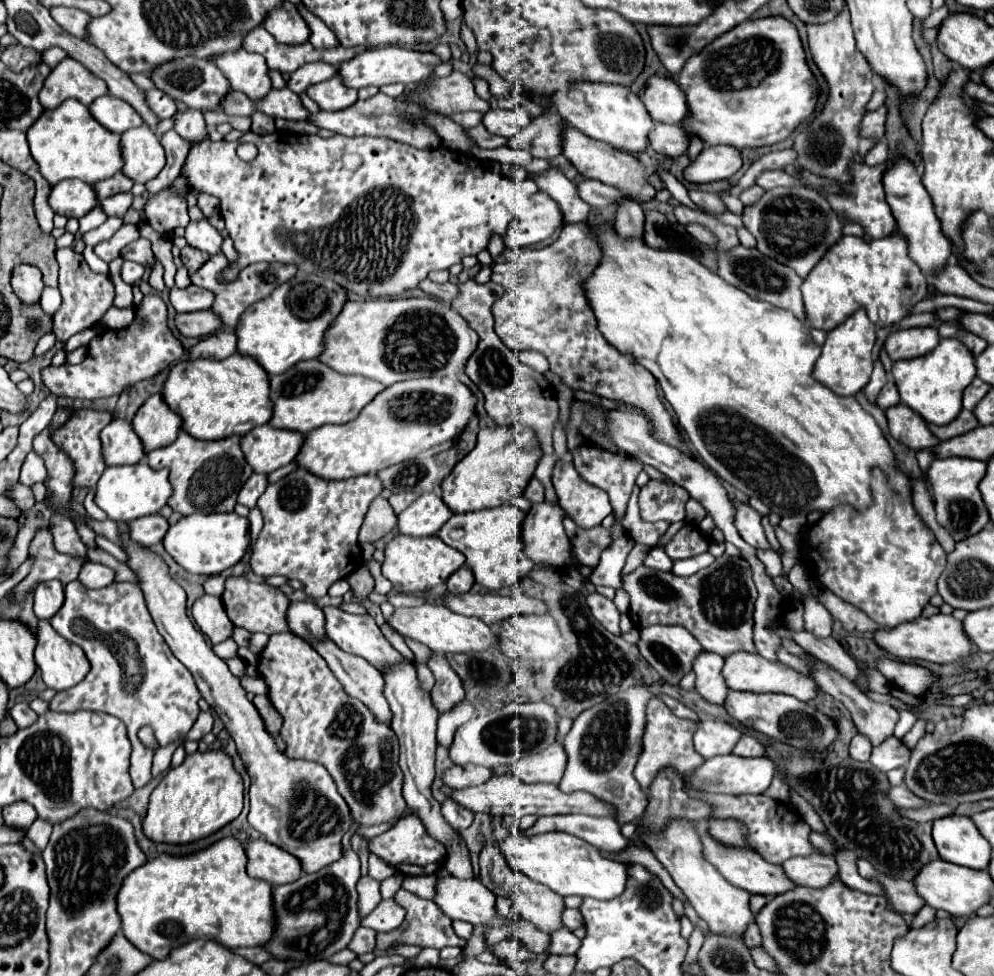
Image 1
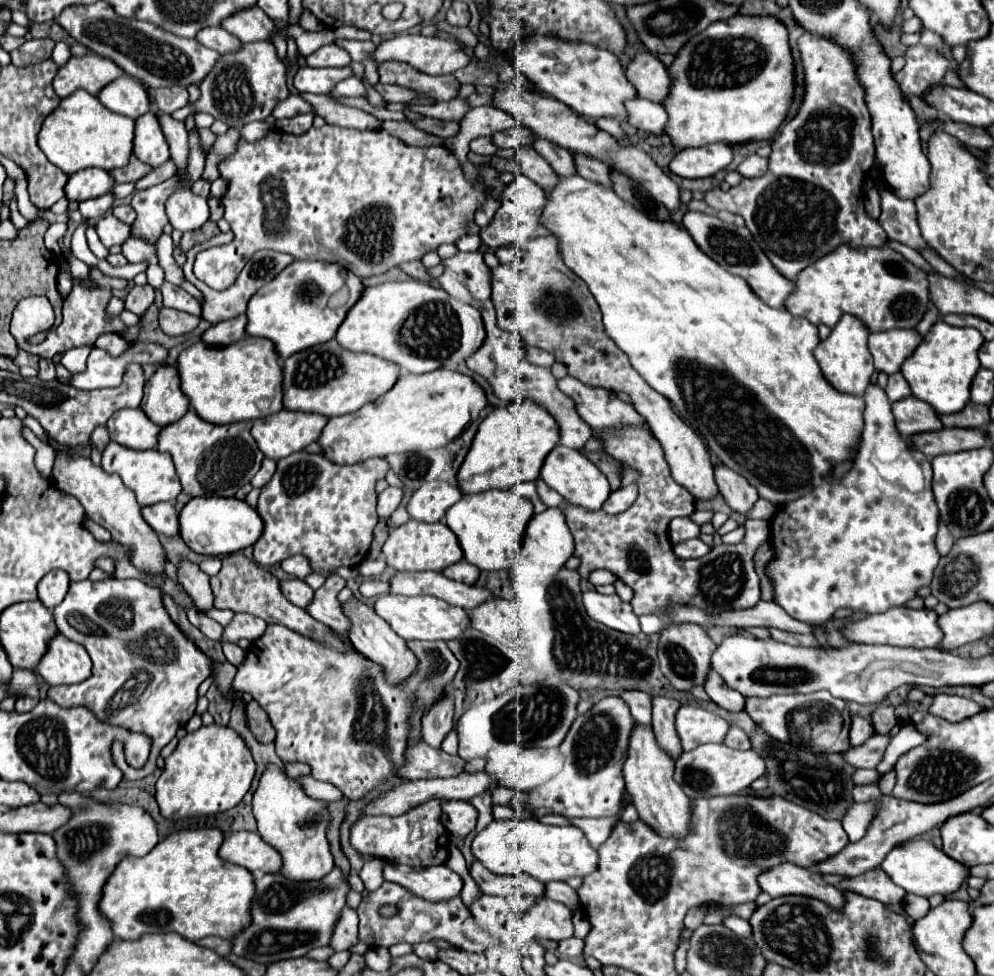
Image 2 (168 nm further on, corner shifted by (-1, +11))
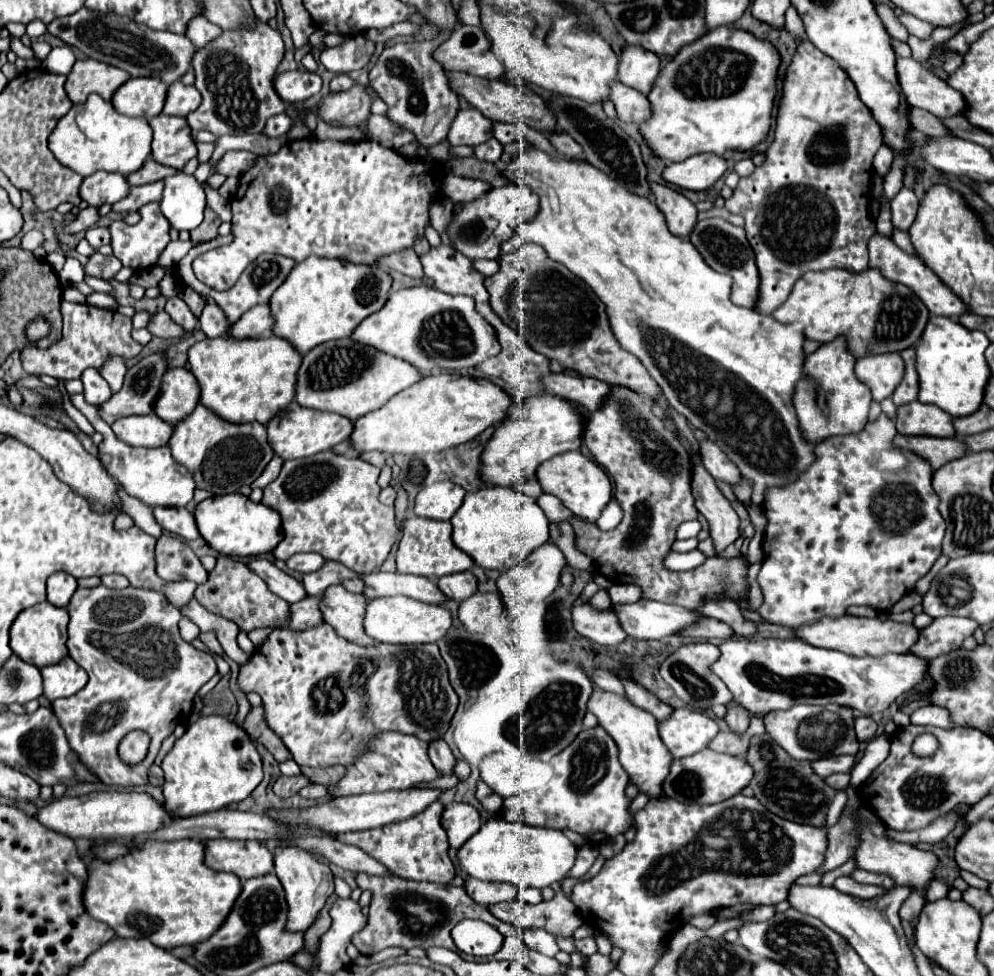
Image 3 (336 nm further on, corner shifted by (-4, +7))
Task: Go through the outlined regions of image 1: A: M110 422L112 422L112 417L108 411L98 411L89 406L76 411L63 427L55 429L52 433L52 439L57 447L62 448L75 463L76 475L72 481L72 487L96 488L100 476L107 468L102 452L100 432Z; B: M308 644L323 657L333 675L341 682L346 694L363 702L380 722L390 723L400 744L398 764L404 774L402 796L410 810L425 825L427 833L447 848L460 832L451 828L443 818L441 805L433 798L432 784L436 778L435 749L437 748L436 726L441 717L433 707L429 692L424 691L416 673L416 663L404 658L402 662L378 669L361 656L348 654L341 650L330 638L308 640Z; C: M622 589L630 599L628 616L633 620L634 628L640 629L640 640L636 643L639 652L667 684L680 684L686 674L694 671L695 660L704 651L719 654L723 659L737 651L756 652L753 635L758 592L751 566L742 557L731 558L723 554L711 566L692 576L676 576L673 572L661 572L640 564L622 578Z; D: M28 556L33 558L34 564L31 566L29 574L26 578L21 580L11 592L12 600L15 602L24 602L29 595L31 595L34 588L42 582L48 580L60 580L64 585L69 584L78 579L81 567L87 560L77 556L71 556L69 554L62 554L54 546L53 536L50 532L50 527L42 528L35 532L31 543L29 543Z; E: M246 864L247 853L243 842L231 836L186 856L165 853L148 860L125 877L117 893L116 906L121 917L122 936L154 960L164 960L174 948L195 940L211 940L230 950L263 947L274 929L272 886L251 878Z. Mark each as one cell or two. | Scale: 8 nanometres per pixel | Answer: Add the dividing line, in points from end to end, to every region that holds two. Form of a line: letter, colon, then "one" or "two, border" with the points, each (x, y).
A: one
B: two, border (380, 669), (383, 680), (382, 693), (391, 713), (390, 722)
C: two, border (639, 628), (655, 624), (682, 625), (704, 650)
D: one
E: one

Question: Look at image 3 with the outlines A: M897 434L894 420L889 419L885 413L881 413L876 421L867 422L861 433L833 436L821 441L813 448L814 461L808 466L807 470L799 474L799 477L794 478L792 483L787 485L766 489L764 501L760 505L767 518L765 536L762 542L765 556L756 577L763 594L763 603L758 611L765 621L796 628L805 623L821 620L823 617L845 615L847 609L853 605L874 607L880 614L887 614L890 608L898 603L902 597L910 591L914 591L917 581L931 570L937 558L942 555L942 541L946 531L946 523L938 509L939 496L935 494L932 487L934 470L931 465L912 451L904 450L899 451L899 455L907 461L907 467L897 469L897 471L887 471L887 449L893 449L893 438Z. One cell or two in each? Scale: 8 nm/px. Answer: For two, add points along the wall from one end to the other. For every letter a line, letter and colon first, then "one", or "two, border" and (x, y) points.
A: one

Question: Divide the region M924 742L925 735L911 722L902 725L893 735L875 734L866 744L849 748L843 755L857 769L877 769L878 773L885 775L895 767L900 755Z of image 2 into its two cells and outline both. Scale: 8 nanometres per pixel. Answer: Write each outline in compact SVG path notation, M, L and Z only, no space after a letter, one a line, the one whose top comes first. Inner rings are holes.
M911 722L902 725L900 731L891 736L890 744L886 748L884 759L878 764L878 773L885 775L886 772L895 767L895 763L904 753L910 749L922 745L925 742L925 735Z
M875 734L868 739L866 744L843 752L844 758L847 758L847 761L855 765L857 769L877 769L878 764L884 759L891 736L891 734Z

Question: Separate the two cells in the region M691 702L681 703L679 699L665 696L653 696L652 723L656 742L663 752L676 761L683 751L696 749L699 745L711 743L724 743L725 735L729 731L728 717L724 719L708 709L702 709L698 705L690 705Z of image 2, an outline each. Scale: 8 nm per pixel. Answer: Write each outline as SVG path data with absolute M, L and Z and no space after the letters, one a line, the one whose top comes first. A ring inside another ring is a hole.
M653 696L652 723L656 742L663 752L676 761L683 747L681 739L676 732L675 715L681 707L681 701L673 697Z
M682 703L675 715L676 732L680 736L683 751L696 749L699 745L724 743L731 727L728 717L722 719L708 709L690 704Z

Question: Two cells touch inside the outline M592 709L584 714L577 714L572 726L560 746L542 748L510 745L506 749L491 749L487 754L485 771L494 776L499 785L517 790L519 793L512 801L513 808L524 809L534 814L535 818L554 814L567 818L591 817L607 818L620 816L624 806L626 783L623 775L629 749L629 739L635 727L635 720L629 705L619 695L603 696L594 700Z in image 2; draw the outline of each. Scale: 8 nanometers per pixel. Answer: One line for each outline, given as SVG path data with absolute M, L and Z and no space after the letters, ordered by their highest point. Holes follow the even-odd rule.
M619 695L603 696L594 700L592 709L577 714L559 749L565 757L560 774L552 777L539 788L519 792L512 801L513 808L524 809L535 818L554 814L567 818L607 818L620 816L624 806L626 783L623 775L629 749L629 739L635 727L635 720L629 705Z
M510 745L506 749L491 749L486 759L485 771L492 774L499 785L515 789L518 792L528 792L531 789L539 788L540 785L552 779L556 774L560 774L565 761L559 746L542 748L522 745Z

